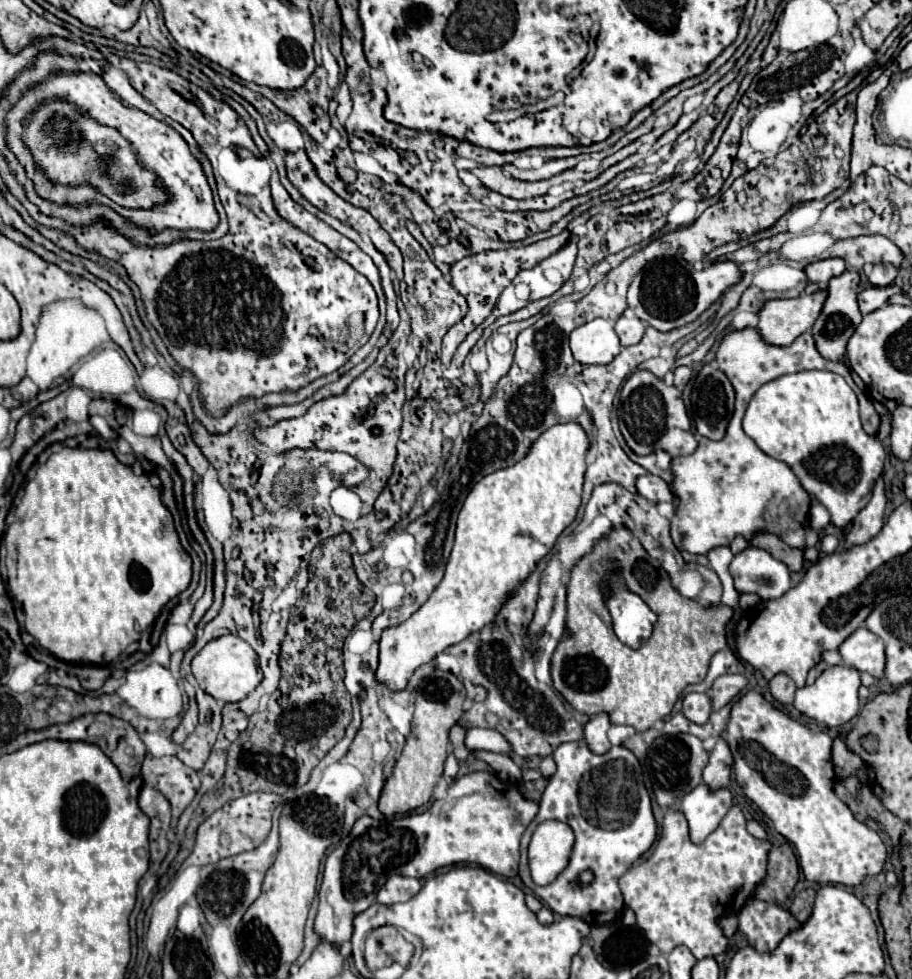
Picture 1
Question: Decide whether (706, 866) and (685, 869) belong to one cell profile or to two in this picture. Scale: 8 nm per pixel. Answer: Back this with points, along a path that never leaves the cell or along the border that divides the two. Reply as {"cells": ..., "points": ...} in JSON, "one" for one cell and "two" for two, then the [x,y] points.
{"cells":"one","points":[[703,869]]}

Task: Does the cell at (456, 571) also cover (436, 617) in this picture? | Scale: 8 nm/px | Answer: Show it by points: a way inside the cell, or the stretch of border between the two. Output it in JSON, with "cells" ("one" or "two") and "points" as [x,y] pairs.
{"cells":"one","points":[[440,594]]}

